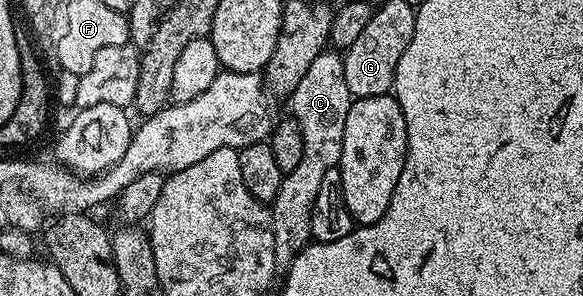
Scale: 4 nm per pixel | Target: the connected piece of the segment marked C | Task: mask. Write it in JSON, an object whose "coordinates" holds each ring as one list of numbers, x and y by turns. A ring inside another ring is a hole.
{"coordinates":[[336,50,320,52,310,70,302,74,302,82,294,86,290,116,302,126,302,162,298,162,296,169,285,172,278,194,270,202,277,265,291,264,312,240,310,218,314,198,318,198,318,186,322,186,326,170,337,167,342,158,342,134,346,134,346,114,350,114,353,99,346,86,343,55]]}

